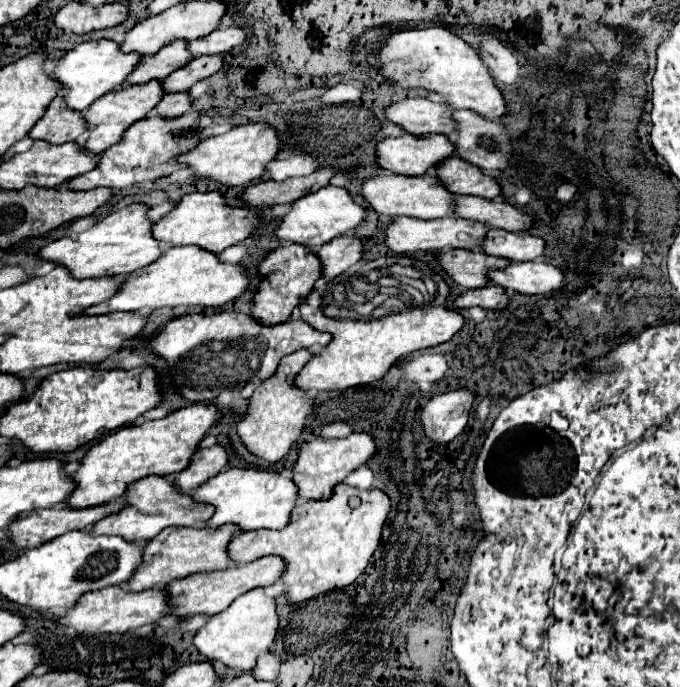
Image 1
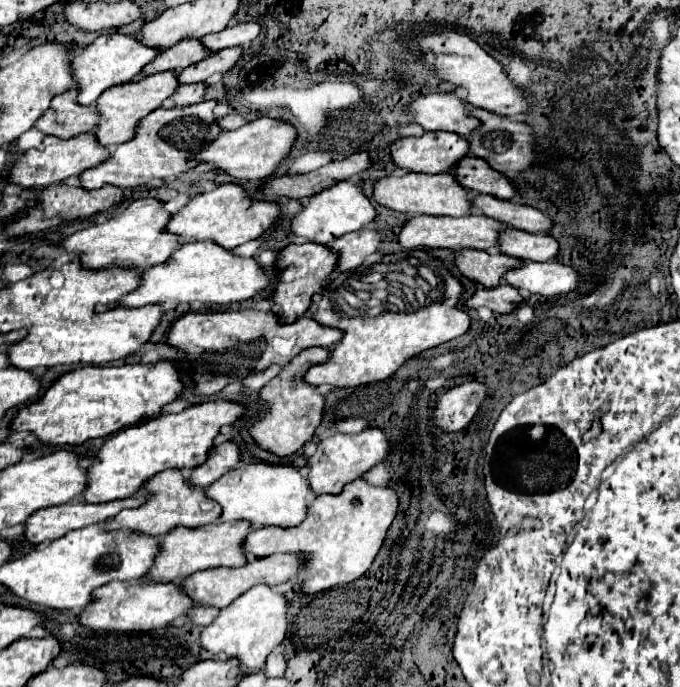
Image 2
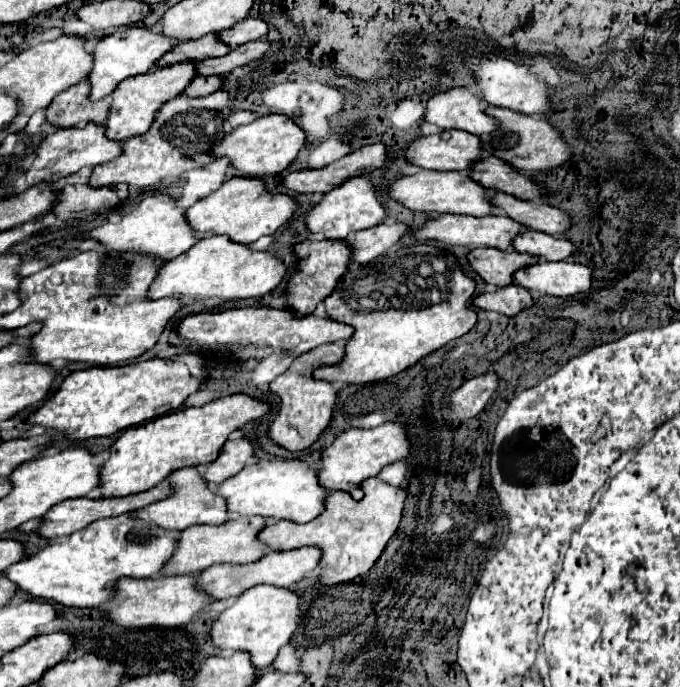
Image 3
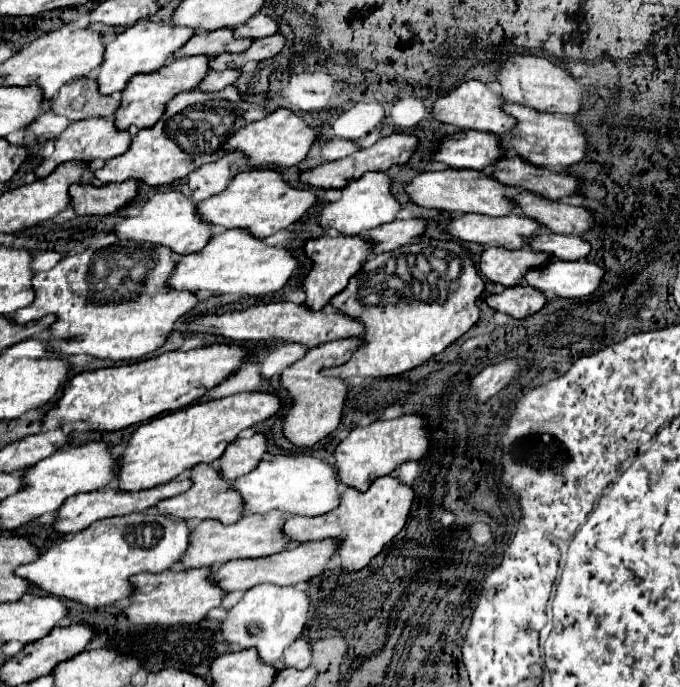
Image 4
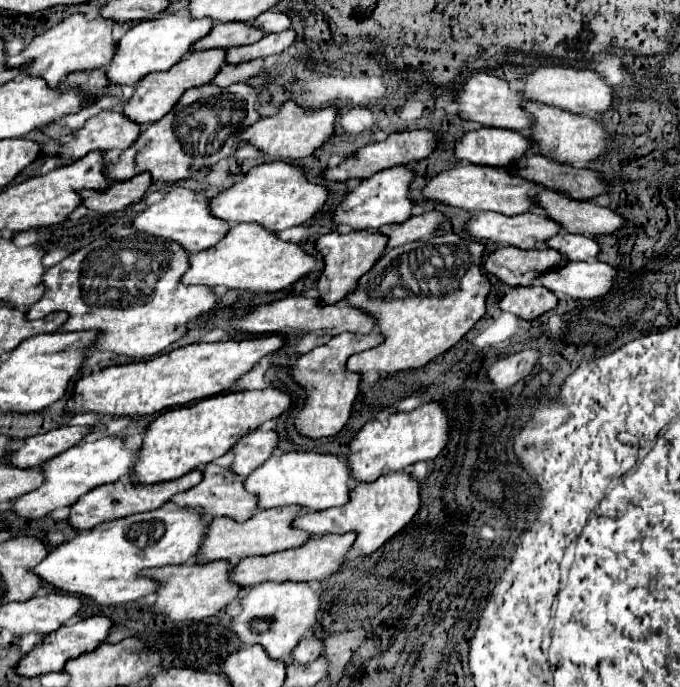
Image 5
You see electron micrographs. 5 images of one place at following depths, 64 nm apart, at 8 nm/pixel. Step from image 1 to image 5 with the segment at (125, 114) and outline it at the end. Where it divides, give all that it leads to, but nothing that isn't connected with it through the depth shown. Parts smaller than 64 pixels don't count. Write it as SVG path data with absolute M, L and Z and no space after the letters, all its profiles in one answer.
M212 48L212 50L202 50L202 52L194 50L188 56L184 56L178 64L174 64L170 70L152 72L148 76L144 76L136 84L136 92L134 92L130 104L122 112L138 124L156 122L172 110L172 104L176 104L176 100L180 100L180 96L188 88L212 82L212 76L216 76L216 72L220 72L220 68L224 68L224 66L226 66L226 50L224 48Z

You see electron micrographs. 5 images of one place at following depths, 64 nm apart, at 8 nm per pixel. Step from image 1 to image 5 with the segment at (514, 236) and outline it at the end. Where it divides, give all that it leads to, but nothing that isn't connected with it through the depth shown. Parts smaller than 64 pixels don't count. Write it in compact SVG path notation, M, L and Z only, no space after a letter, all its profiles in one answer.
M560 232L546 244L548 248L554 248L562 252L568 260L596 260L600 254L600 244L592 236L580 236L570 232Z

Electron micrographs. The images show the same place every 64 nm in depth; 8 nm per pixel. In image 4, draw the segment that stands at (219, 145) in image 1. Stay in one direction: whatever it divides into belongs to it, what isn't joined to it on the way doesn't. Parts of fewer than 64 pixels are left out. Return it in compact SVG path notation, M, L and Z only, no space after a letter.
M278 108L270 116L258 122L250 122L244 128L236 130L232 136L228 136L224 148L244 152L248 156L250 166L254 168L290 168L306 158L312 144L318 140L320 132L322 124L314 126L304 116L292 112L290 108Z

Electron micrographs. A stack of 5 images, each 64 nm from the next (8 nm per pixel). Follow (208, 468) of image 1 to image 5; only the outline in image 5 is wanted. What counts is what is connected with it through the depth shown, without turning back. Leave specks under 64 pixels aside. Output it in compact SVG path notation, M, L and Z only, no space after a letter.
M254 430L252 434L240 438L234 446L236 458L230 470L240 476L252 474L260 464L264 464L264 460L268 460L268 456L272 456L272 452L278 448L278 442L280 436L276 430Z

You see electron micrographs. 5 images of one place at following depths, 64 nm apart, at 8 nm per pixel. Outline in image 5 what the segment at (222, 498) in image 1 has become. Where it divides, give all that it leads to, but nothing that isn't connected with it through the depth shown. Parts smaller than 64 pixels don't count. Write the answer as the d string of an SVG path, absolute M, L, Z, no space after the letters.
M284 452L280 456L272 456L244 480L246 490L258 496L260 508L264 510L300 504L310 512L346 504L352 484L354 480L344 456L318 452Z

